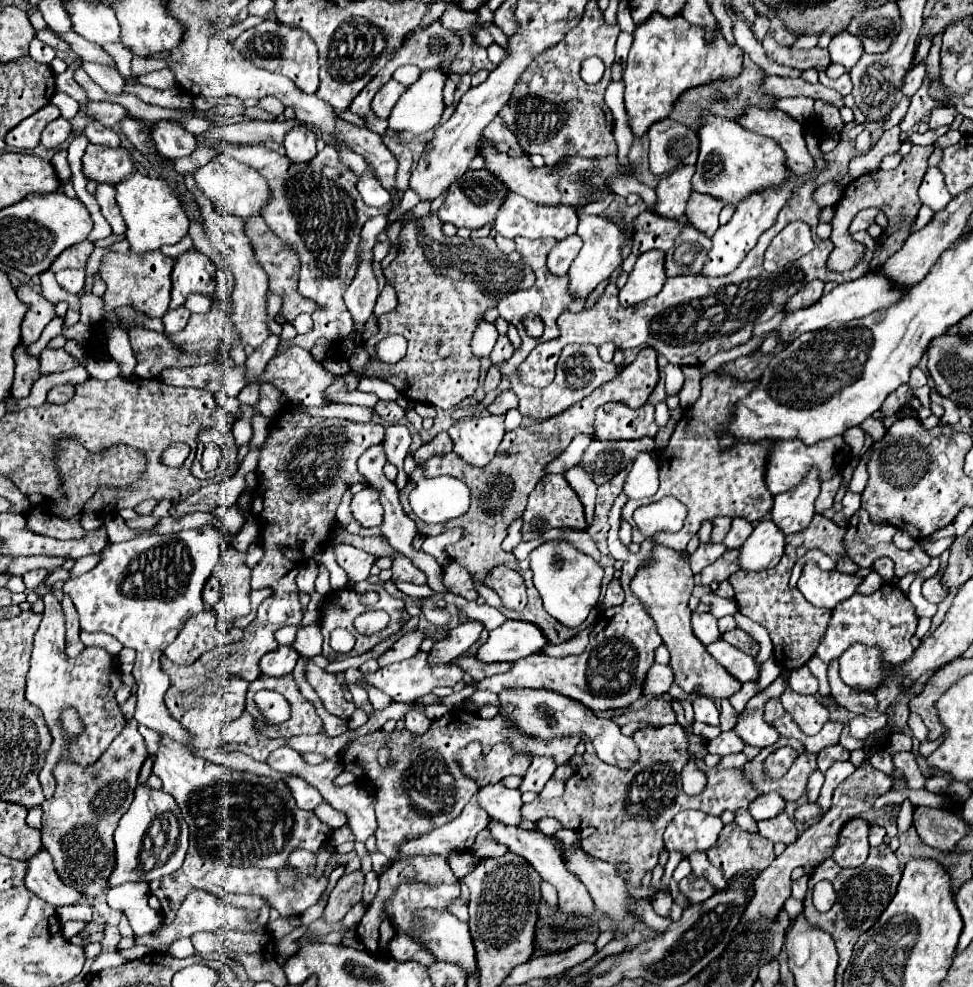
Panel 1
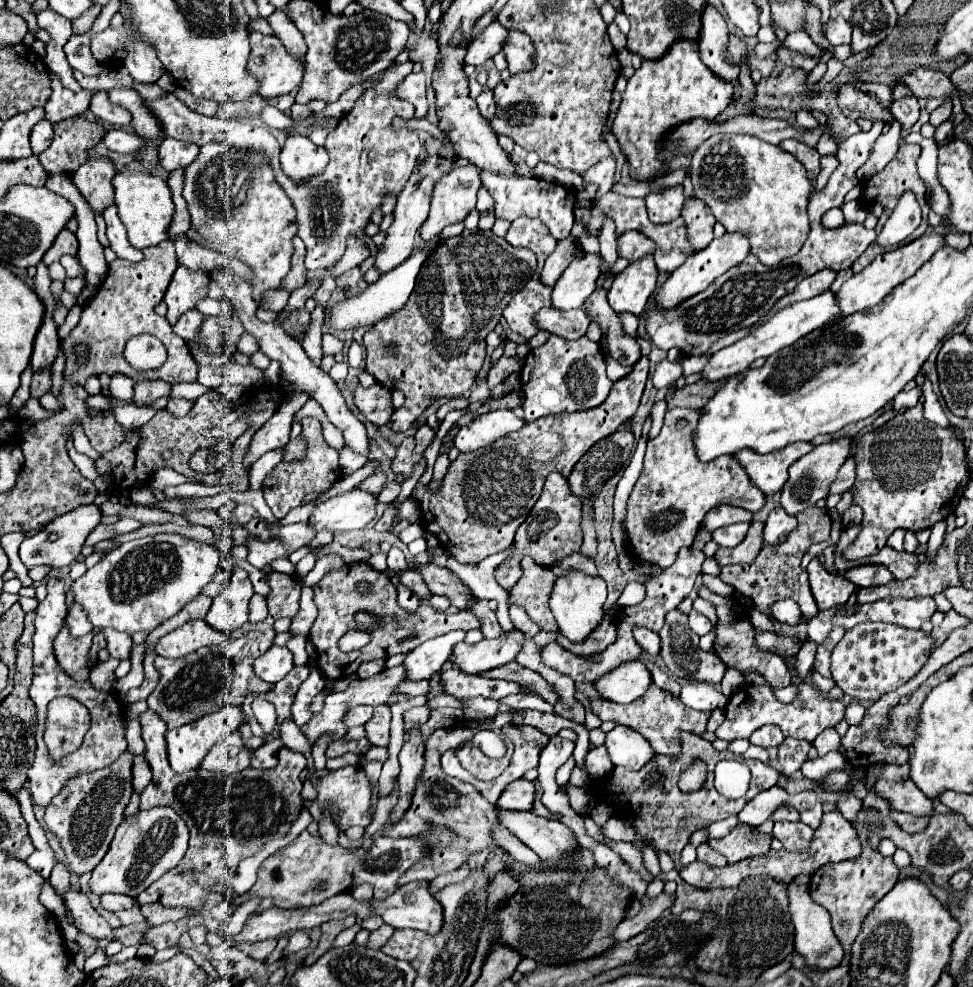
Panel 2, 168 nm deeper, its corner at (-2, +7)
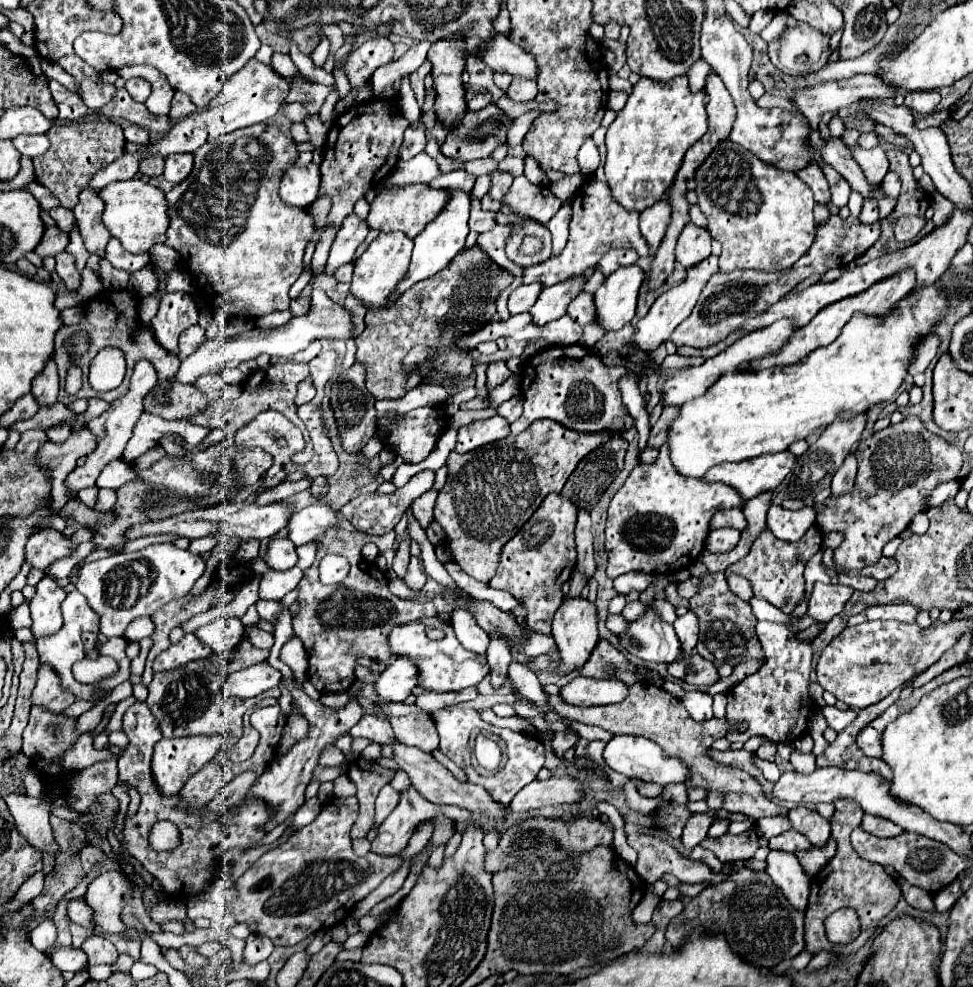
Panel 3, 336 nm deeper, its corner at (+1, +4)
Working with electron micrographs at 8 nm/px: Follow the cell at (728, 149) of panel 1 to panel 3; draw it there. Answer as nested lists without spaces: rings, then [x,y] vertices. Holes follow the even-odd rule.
[[[724,139],[698,167],[694,181],[696,181],[694,191],[698,195],[698,207],[708,219],[708,231],[714,239],[722,243],[720,271],[726,273],[734,269],[760,269],[760,271],[786,269],[794,265],[810,249],[816,227],[816,221],[812,217],[814,197],[810,187],[806,187],[806,183],[796,173],[780,171],[778,167],[758,159],[752,151],[740,147],[730,139]]]

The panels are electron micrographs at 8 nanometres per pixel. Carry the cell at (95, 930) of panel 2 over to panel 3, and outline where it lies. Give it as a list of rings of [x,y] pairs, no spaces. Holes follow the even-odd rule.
[[[90,935],[84,943],[82,943],[84,953],[88,955],[88,963],[90,965],[98,965],[98,963],[114,963],[118,957],[116,947],[112,945],[112,941],[104,935]]]

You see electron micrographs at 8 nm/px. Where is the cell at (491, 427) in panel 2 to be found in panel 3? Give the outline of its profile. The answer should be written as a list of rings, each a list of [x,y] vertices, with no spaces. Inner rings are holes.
[[[500,415],[482,419],[482,421],[472,421],[470,425],[458,429],[456,451],[468,453],[472,449],[478,449],[478,447],[498,441],[498,439],[504,439],[508,435],[510,435],[510,423]]]

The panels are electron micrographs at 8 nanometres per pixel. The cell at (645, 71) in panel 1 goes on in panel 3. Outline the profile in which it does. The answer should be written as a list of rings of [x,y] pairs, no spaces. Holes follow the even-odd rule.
[[[678,75],[676,79],[670,79],[668,83],[660,83],[648,77],[640,77],[640,81],[632,87],[632,93],[628,95],[628,101],[624,109],[618,111],[616,121],[608,127],[606,133],[606,179],[610,183],[614,199],[622,203],[626,209],[634,211],[644,211],[652,203],[660,201],[664,195],[666,187],[674,181],[684,153],[688,151],[690,145],[694,145],[708,127],[708,115],[706,115],[706,91],[696,91],[692,93],[688,87],[688,77]]]

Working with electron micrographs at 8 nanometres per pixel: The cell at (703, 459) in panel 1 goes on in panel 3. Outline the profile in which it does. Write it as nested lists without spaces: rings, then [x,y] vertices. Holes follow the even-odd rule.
[[[664,443],[658,449],[654,463],[638,463],[608,507],[606,523],[606,553],[608,577],[616,579],[628,571],[644,573],[676,573],[698,561],[704,549],[704,539],[710,531],[710,517],[720,509],[742,507],[744,499],[726,483],[710,483],[680,475],[670,459],[670,447]]]

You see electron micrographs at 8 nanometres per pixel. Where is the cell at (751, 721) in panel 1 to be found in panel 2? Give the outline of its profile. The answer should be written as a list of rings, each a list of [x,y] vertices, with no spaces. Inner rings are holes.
[[[763,726],[757,732],[753,732],[749,740],[751,744],[761,746],[761,748],[775,748],[781,744],[781,740],[785,740],[785,736],[777,726]]]

